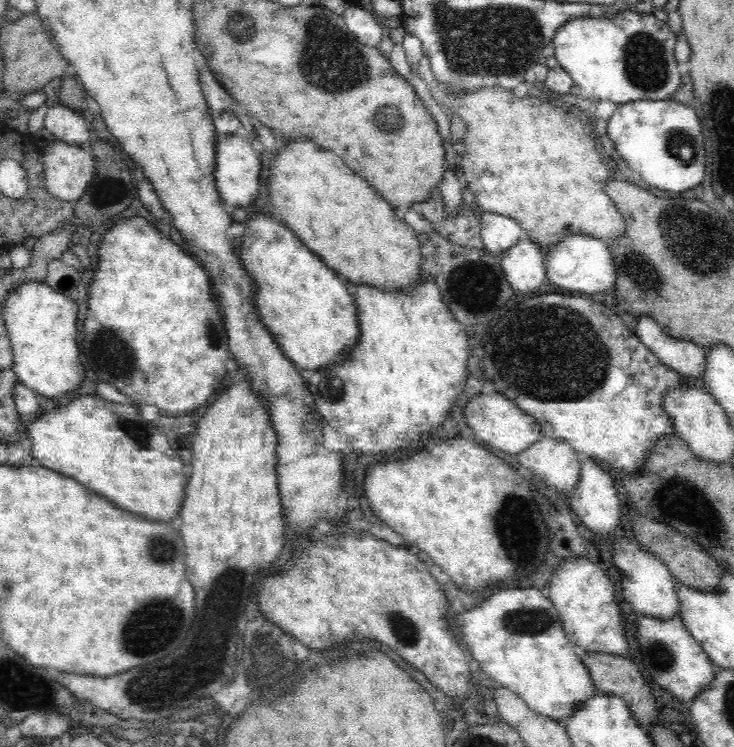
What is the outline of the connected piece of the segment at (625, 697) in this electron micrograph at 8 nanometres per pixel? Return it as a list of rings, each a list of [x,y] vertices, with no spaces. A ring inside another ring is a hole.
[[[573,645],[573,651],[586,667],[588,676],[592,680],[592,688],[599,693],[619,696],[628,707],[631,717],[641,727],[658,724],[656,721],[658,720],[658,710],[650,686],[646,684],[644,677],[639,673],[637,665],[630,658],[600,651],[588,652],[576,645]]]

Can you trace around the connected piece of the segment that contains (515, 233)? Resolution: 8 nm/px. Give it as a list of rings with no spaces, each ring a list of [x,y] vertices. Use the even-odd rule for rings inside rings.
[[[486,212],[480,216],[480,236],[483,248],[500,256],[523,234],[516,220],[497,212]]]

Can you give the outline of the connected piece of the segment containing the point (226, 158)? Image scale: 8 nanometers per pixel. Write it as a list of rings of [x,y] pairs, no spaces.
[[[216,134],[213,143],[215,158],[215,167],[213,168],[214,186],[219,200],[230,209],[252,204],[258,196],[261,171],[261,159],[252,149],[252,144],[235,134]]]

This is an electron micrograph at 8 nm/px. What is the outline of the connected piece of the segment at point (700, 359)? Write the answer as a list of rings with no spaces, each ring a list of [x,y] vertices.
[[[649,315],[636,318],[635,336],[664,365],[687,378],[700,378],[704,369],[705,350],[692,341],[667,336]]]

